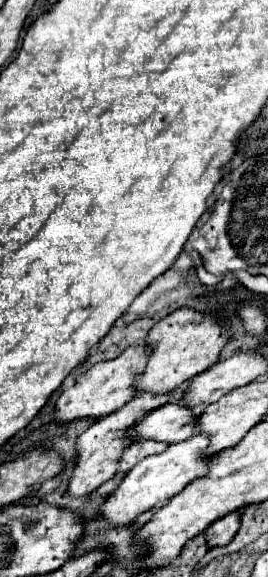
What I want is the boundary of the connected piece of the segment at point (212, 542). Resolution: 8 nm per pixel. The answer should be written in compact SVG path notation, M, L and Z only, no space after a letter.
M240 510L226 514L224 518L220 518L220 522L214 522L208 530L206 530L206 538L208 538L208 546L226 546L238 532L240 528Z

